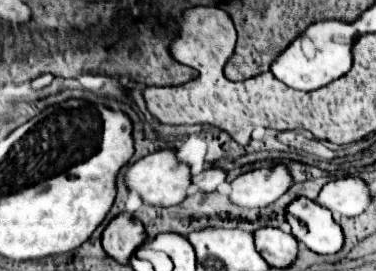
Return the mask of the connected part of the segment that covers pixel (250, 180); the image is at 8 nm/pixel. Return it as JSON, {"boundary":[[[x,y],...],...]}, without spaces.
{"boundary":[[[285,166],[261,168],[241,174],[231,182],[229,200],[241,208],[265,208],[283,196],[291,186]]]}

